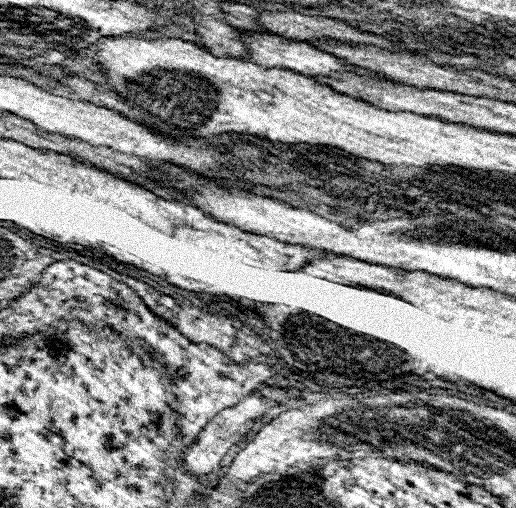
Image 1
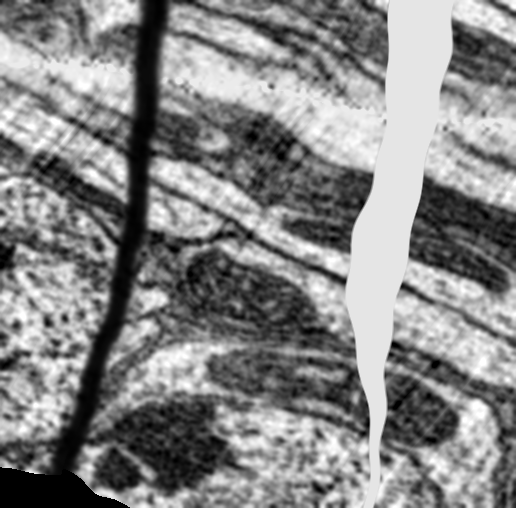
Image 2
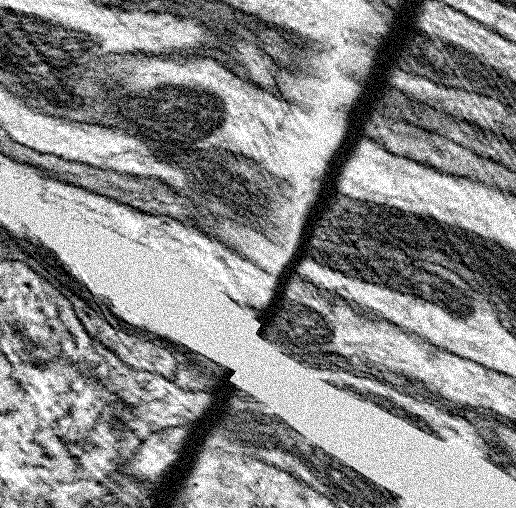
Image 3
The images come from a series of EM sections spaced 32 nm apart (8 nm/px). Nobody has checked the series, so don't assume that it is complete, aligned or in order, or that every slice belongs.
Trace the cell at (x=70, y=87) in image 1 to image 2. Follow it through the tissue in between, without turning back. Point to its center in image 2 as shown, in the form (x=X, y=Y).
(x=46, y=33)

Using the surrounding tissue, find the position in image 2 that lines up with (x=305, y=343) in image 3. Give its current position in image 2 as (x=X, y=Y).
(x=282, y=319)

